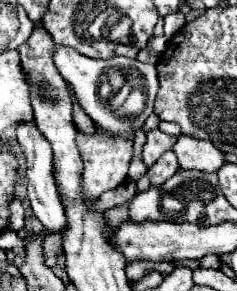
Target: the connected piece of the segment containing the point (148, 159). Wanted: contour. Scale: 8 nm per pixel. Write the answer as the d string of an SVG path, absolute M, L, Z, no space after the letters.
M159 128L147 132L147 144L143 146L143 162L147 166L153 166L163 152L167 152L167 150L173 148L175 140L177 140L177 136L165 134Z

